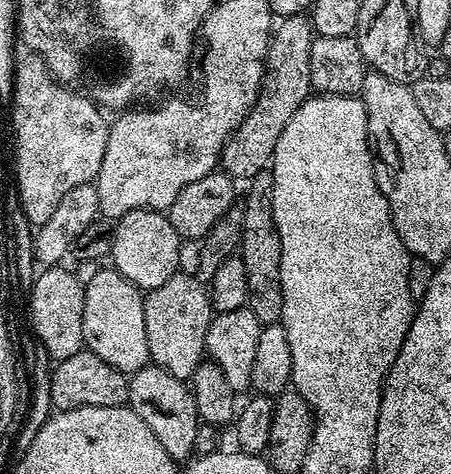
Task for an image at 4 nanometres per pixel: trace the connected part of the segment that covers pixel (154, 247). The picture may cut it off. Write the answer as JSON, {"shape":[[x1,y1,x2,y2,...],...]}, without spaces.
{"shape":[[137,209,128,211,128,215,117,218,114,229,114,242,110,253,114,256,113,268,124,279,128,279,138,289,149,291,168,283,174,273,179,272,178,260,183,238,178,236,176,227,172,227,169,216,157,209]]}

